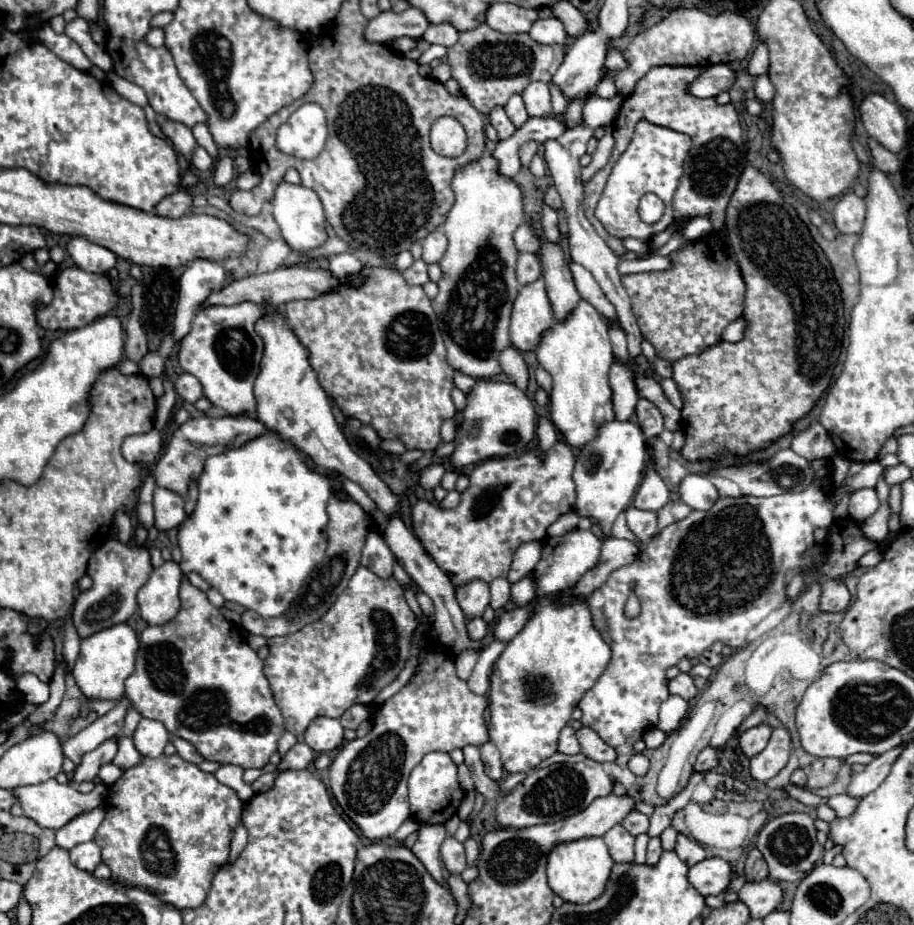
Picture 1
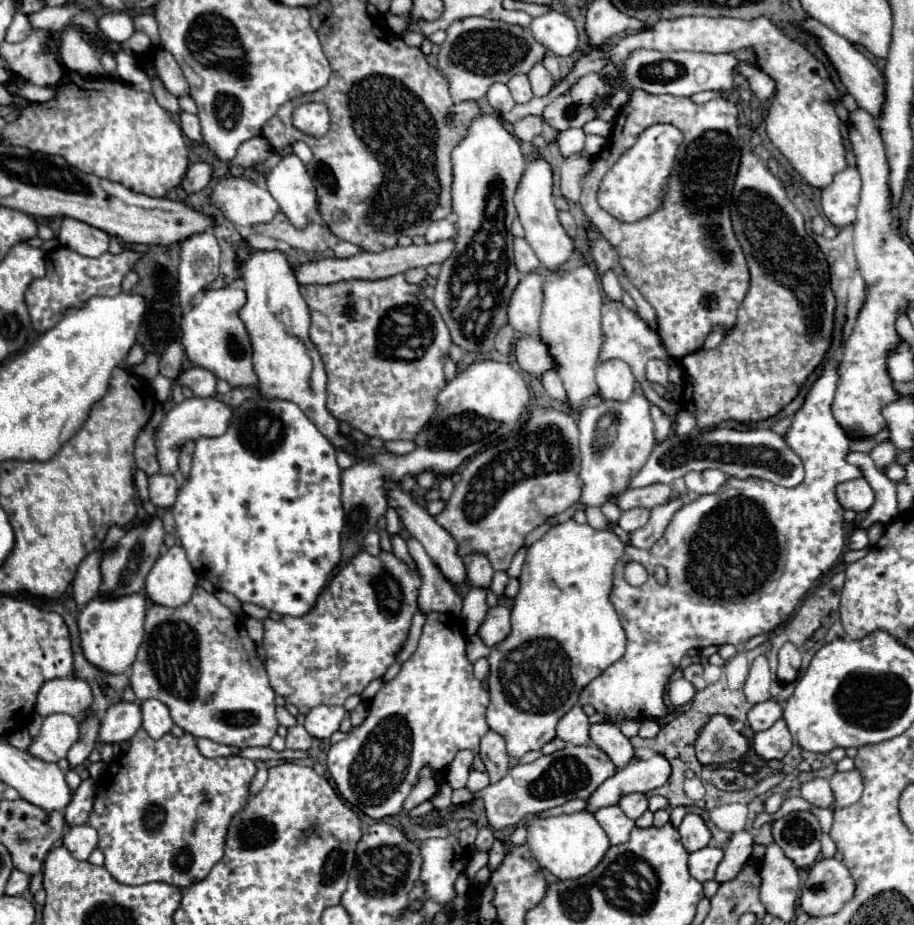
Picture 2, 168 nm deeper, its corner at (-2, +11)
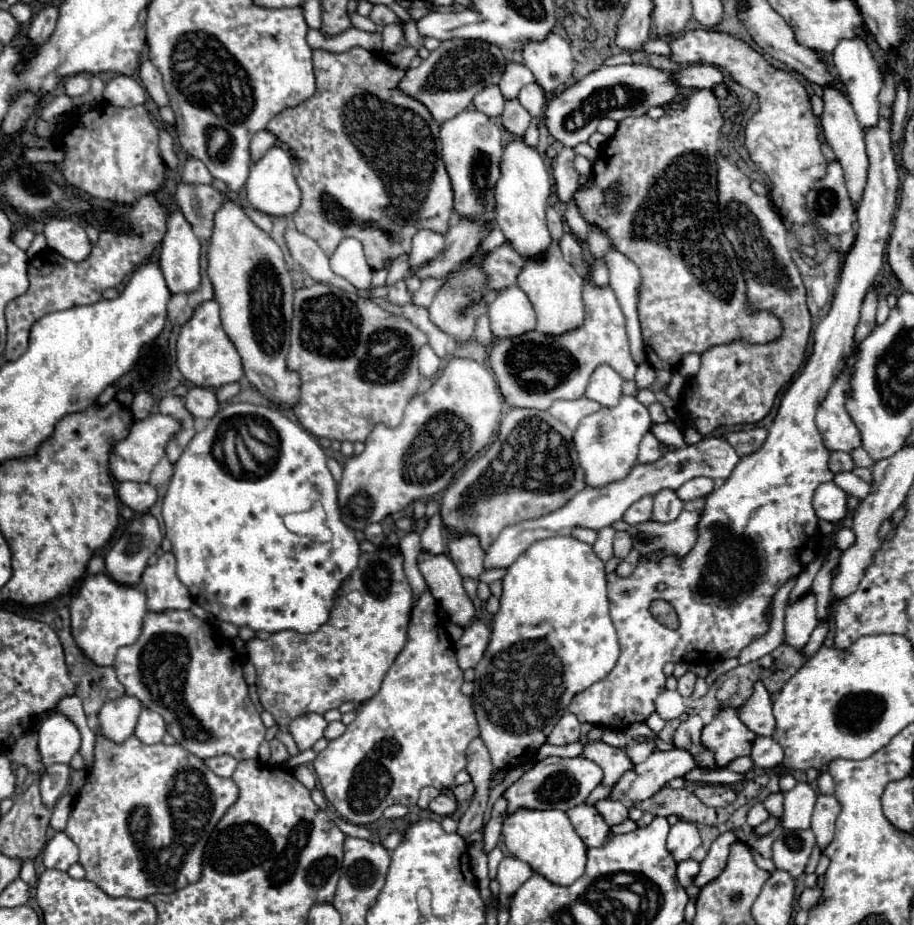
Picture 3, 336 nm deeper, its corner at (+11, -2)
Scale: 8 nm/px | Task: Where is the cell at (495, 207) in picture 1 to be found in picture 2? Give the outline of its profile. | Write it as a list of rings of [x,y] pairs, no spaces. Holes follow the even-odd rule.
[[[478,114],[470,124],[466,136],[452,150],[452,166],[454,166],[454,182],[452,182],[452,206],[458,216],[456,222],[456,250],[442,264],[434,306],[442,314],[446,326],[450,328],[452,342],[456,342],[466,352],[490,352],[494,348],[496,332],[506,324],[506,308],[514,288],[520,282],[520,272],[514,264],[512,254],[512,220],[518,216],[514,208],[514,192],[518,182],[526,170],[526,158],[520,152],[518,138],[506,128],[504,120],[498,114]]]

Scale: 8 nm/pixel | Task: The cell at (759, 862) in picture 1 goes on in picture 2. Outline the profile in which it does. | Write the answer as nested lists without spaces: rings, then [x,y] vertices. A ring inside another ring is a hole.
[[[768,822],[768,824],[764,824],[758,832],[756,832],[756,836],[754,836],[754,842],[756,844],[770,844],[774,838],[772,838],[772,822]]]

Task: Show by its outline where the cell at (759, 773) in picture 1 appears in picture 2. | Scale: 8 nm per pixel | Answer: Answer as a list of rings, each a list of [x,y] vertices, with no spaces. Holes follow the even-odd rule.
[[[778,720],[772,728],[764,732],[756,732],[752,740],[752,748],[764,760],[782,760],[792,748],[794,740],[786,728],[784,720]]]

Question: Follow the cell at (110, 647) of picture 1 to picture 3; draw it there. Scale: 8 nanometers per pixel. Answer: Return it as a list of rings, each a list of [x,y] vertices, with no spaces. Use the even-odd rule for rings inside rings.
[[[101,573],[101,575],[87,577],[83,581],[83,585],[79,589],[79,595],[73,597],[73,601],[69,605],[69,611],[71,611],[71,633],[73,633],[73,639],[75,639],[77,647],[81,649],[81,653],[99,667],[111,667],[113,661],[115,661],[117,649],[125,647],[125,645],[133,645],[137,641],[137,637],[141,633],[143,617],[147,613],[147,607],[145,607],[145,593],[143,593],[141,587],[117,585],[107,575]]]

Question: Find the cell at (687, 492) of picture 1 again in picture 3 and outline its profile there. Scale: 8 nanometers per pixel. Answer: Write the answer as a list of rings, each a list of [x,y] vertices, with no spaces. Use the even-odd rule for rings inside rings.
[[[691,479],[689,483],[685,483],[677,489],[677,497],[681,501],[695,501],[695,499],[701,499],[701,497],[709,495],[711,491],[713,491],[713,481],[711,479]]]

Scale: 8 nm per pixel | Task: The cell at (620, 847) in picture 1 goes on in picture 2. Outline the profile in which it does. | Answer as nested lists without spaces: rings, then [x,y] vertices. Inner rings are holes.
[[[604,806],[594,812],[594,818],[604,828],[610,838],[610,844],[622,844],[630,838],[630,830],[634,828],[634,820],[630,820],[620,806]]]

